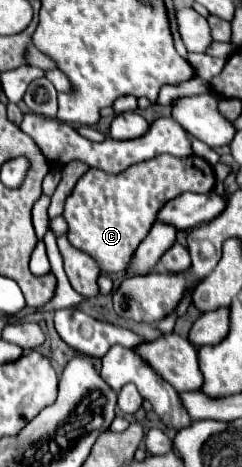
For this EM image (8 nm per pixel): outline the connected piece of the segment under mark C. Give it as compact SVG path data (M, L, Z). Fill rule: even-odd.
M157 155L143 163L135 163L119 175L89 169L65 199L63 217L69 225L67 239L73 247L89 253L101 267L101 273L117 273L129 267L129 257L139 241L155 223L157 211L181 193L209 193L215 187L213 167L197 157L177 159Z

